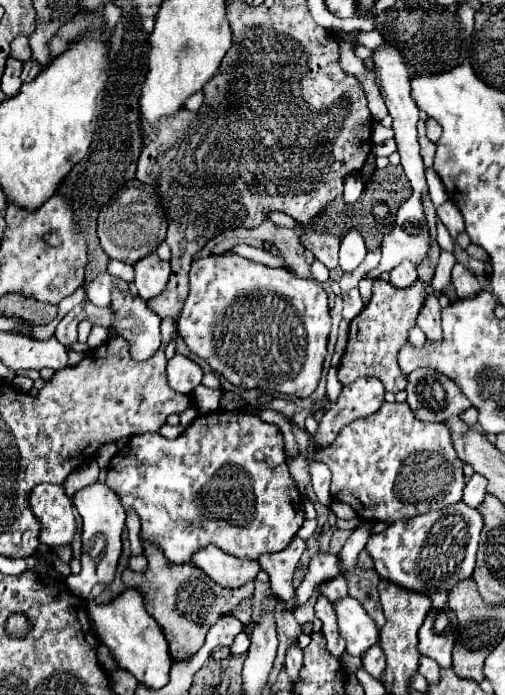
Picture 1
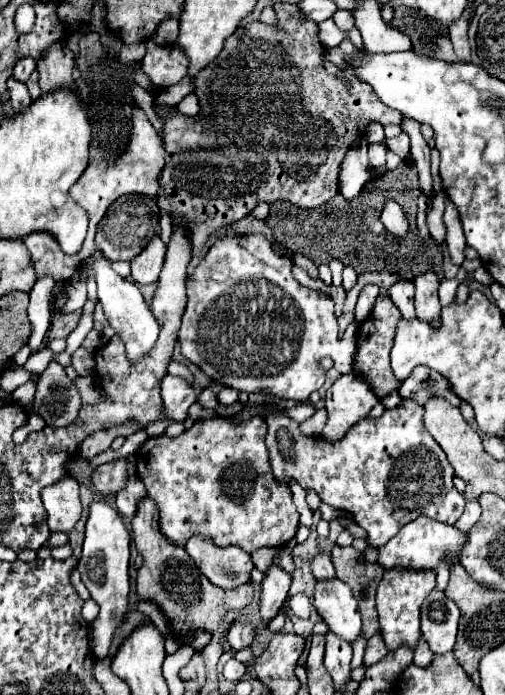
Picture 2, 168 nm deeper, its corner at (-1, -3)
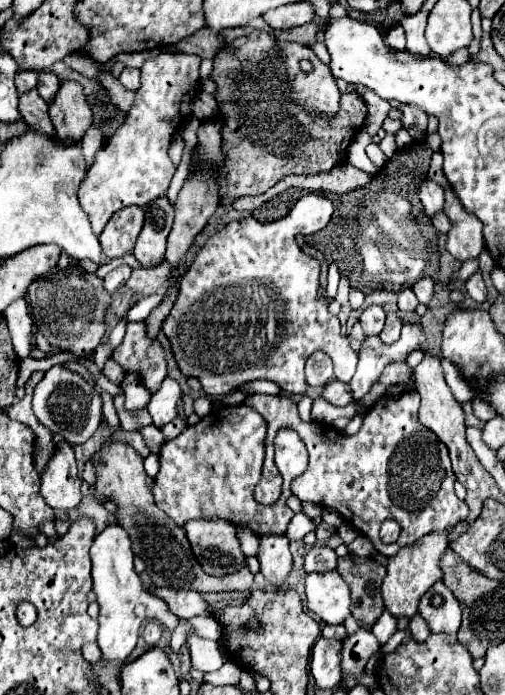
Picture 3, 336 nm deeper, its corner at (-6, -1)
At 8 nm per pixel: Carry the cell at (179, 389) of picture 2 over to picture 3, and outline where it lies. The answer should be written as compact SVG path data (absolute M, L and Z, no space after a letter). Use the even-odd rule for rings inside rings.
M166 377L164 383L160 385L160 389L152 395L150 403L148 403L148 413L152 415L152 423L162 429L166 423L170 423L178 413L176 413L176 407L178 407L178 401L182 399L182 389L180 385Z

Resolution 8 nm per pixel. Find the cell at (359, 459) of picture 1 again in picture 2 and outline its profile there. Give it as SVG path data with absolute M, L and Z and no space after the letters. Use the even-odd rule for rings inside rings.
M403 399L399 407L385 409L385 413L377 419L363 419L351 427L351 431L339 441L339 443L327 443L323 437L307 437L299 433L297 421L285 417L285 415L267 415L267 447L269 447L269 459L275 479L289 481L297 479L303 489L315 489L321 497L321 501L333 505L335 509L343 509L353 515L355 523L361 525L367 531L367 541L373 547L385 545L403 525L417 519L419 515L427 515L431 519L437 519L441 523L455 523L465 507L465 497L455 489L453 485L453 467L447 461L443 449L439 443L431 437L431 433L425 429L423 423L423 407L411 399ZM285 427L293 437L293 457L285 459L279 451L279 439L277 431Z

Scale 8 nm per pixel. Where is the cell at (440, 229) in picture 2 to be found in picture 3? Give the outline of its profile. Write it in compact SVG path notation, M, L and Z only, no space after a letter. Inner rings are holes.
M424 179L418 187L418 197L424 205L424 211L432 217L436 211L440 211L444 207L444 191L438 183L430 181L430 179Z

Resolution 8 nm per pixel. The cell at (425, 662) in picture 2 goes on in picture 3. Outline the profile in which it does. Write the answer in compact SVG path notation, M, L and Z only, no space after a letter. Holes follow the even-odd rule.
M416 613L416 617L412 617L412 621L410 621L410 633L412 633L412 637L414 637L418 643L426 641L426 637L430 635L430 629L428 629L424 617L420 617L420 613Z

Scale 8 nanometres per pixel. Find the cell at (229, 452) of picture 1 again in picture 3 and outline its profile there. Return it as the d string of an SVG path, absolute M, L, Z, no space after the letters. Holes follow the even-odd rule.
M242 403L242 405L224 407L220 409L220 413L212 411L198 425L188 427L180 437L168 441L162 447L160 471L152 487L156 505L168 517L172 517L176 525L180 527L190 519L226 519L226 521L232 521L234 525L250 527L256 535L284 535L290 519L294 517L294 513L286 505L286 499L292 495L290 489L284 489L282 497L272 505L260 505L254 501L254 487L260 481L260 471L264 461L264 439L266 439L264 417L260 417L256 409Z

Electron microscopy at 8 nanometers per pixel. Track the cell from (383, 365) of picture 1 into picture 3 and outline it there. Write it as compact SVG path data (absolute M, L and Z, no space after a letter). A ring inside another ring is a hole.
M390 313L388 317L386 317L386 325L384 325L384 329L380 331L380 341L384 341L384 343L394 343L398 337L400 337L400 329L402 329L402 323L400 323L400 319L398 319L398 315L396 313Z

